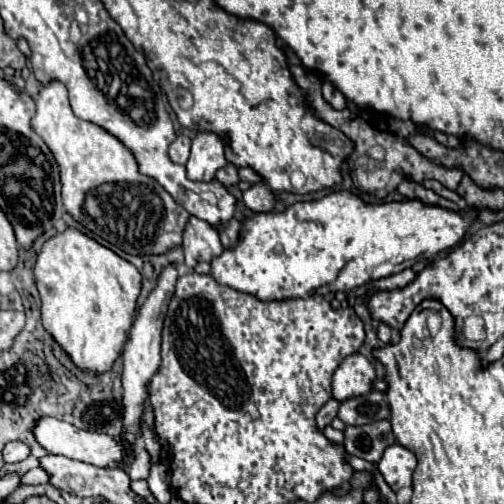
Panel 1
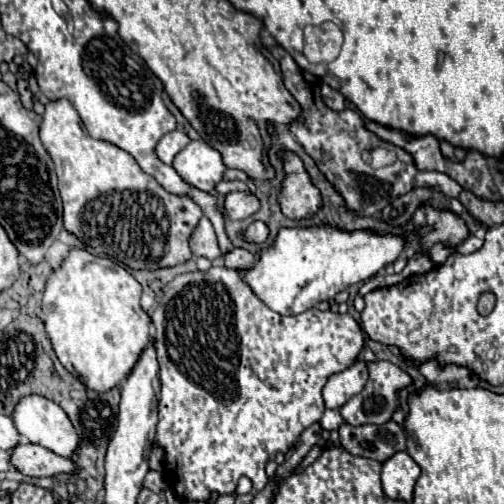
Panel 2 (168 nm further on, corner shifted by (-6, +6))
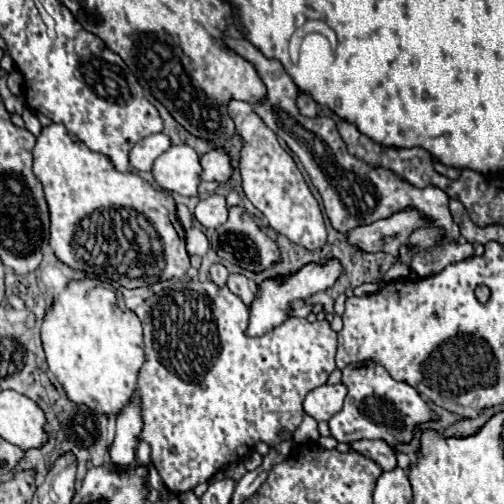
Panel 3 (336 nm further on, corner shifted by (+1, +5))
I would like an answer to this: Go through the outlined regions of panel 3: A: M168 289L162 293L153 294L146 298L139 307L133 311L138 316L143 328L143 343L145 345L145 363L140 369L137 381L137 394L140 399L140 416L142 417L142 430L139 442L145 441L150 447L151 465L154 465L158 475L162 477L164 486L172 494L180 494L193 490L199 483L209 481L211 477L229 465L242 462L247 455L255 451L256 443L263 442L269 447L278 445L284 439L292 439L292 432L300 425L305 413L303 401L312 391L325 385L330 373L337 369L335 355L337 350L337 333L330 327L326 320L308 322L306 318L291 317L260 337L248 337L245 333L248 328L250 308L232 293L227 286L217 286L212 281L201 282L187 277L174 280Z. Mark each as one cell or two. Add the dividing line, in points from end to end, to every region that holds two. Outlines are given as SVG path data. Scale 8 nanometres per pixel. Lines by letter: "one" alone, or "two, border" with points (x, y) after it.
A: one

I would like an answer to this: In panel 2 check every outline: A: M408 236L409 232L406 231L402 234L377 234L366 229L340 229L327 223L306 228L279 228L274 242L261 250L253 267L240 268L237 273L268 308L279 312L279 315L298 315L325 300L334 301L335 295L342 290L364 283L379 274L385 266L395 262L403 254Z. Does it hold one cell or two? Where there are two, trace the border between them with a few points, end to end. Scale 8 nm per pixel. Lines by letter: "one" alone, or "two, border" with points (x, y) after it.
A: one

